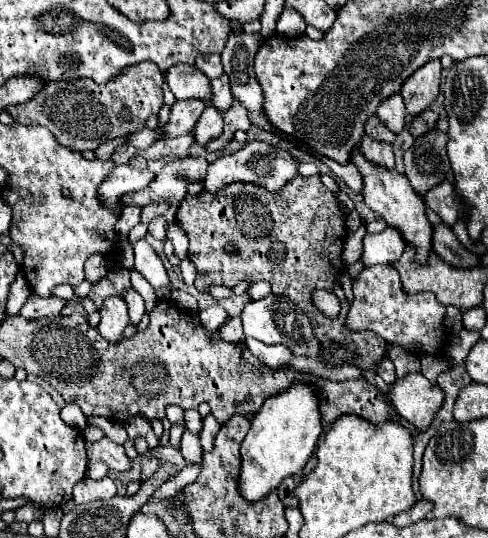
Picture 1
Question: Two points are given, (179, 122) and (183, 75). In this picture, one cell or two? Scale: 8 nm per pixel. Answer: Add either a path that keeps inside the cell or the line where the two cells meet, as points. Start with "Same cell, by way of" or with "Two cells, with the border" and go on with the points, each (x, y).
Two cells, with the border (176, 100), (200, 99), (208, 104)

